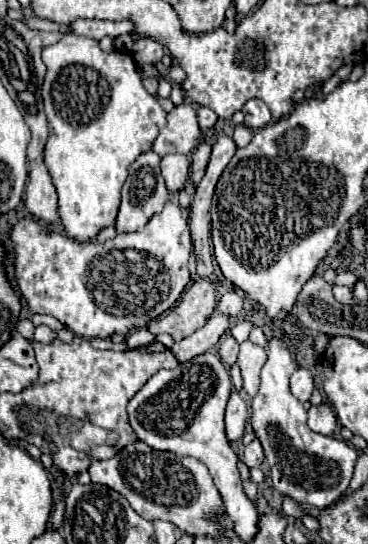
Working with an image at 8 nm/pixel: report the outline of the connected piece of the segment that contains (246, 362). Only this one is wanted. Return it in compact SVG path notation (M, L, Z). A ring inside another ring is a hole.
M250 340L240 344L240 354L238 354L238 366L242 372L242 380L244 380L244 390L248 396L254 396L258 392L258 374L262 364L266 362L266 352L264 348L252 344Z

